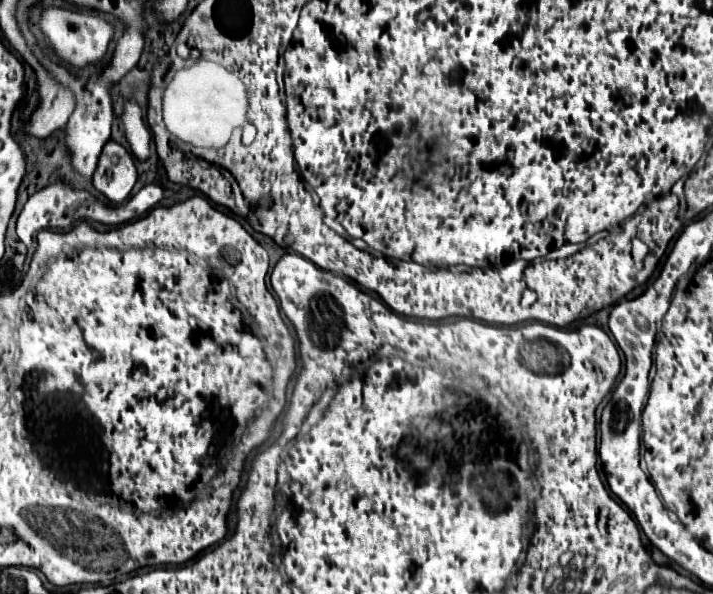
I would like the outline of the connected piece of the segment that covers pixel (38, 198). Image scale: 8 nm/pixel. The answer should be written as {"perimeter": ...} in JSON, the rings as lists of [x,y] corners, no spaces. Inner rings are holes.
{"perimeter":[[[51,183],[51,185],[43,187],[41,191],[37,191],[35,195],[31,195],[29,201],[25,203],[23,211],[17,217],[17,235],[29,247],[33,243],[33,233],[39,233],[41,229],[67,229],[67,227],[75,225],[79,219],[89,219],[89,221],[97,221],[97,223],[105,223],[105,225],[121,225],[121,223],[127,223],[127,221],[139,217],[143,211],[149,211],[163,198],[162,186],[151,183],[145,185],[137,195],[133,195],[129,201],[125,201],[121,205],[105,205],[105,203],[97,203],[97,199],[89,191],[75,189],[67,183]]]}

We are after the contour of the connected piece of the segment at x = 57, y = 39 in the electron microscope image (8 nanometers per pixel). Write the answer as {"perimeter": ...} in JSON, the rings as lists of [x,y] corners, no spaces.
{"perimeter":[[[49,7],[43,11],[43,17],[39,21],[41,31],[49,37],[49,45],[51,49],[55,49],[55,53],[63,59],[67,59],[73,65],[85,65],[89,61],[95,61],[99,57],[105,55],[107,51],[107,43],[113,37],[113,27],[99,19],[99,17],[91,17],[87,13],[79,13],[79,11],[69,11],[69,9],[59,9],[59,7]]]}

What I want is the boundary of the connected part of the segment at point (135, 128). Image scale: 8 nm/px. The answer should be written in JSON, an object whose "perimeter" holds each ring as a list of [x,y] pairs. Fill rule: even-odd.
{"perimeter":[[[129,101],[125,105],[125,115],[123,115],[123,123],[125,123],[125,131],[127,131],[127,139],[133,147],[133,153],[145,161],[147,155],[149,155],[149,141],[151,141],[151,135],[143,123],[143,117],[141,117],[141,109],[135,101]]]}

